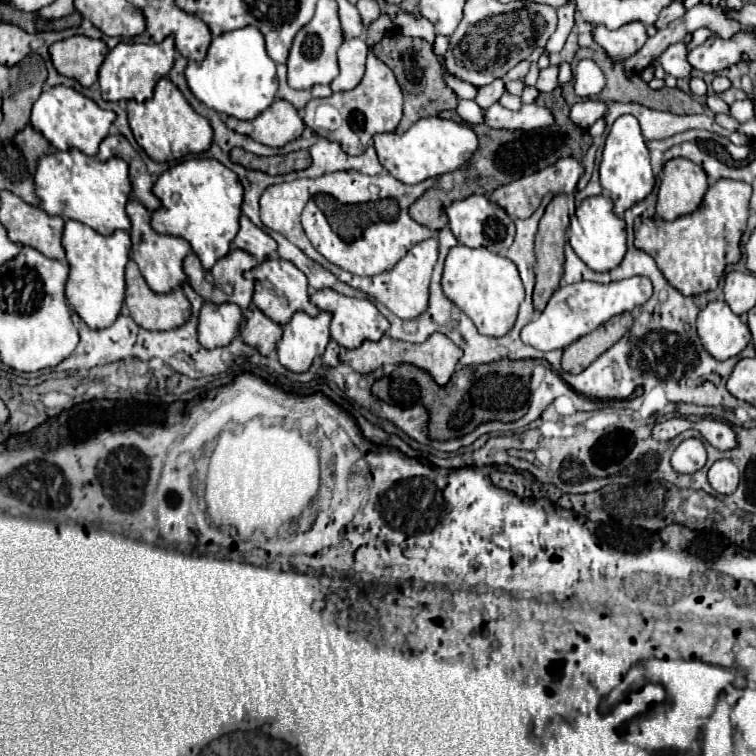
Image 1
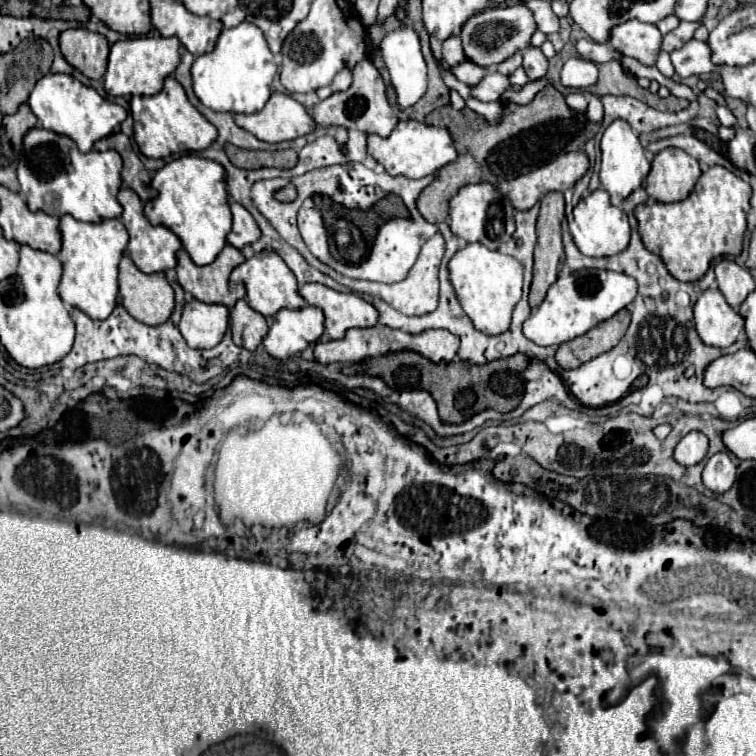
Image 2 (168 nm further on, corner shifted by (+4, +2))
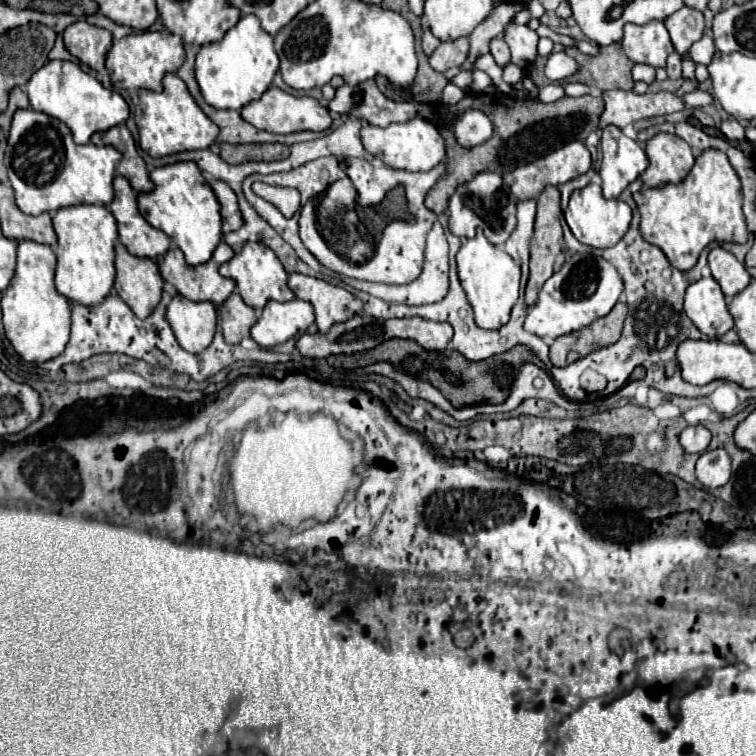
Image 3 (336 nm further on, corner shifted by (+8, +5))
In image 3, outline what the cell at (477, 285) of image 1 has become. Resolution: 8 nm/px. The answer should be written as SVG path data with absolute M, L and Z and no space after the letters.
M477 233L473 239L467 239L457 253L457 269L461 285L469 297L469 303L475 311L475 323L483 329L499 329L509 321L509 313L519 297L519 279L521 269L501 247L489 243L485 235Z

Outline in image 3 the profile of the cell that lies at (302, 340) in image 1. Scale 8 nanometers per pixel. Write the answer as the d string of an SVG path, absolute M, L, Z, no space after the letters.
M301 299L287 303L269 301L255 325L251 327L251 337L261 347L275 347L287 339L305 333L305 329L315 321L313 305Z

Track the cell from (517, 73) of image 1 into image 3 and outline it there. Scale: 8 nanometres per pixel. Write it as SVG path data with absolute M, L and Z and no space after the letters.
M497 35L493 41L491 41L491 55L495 57L495 61L499 65L507 65L509 63L509 47L505 43L505 39L501 39L501 35Z

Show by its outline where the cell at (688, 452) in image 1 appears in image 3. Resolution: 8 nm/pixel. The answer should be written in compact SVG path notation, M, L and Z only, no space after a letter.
M703 425L685 427L679 435L679 443L687 453L703 453L709 447L709 441L711 441L711 431Z

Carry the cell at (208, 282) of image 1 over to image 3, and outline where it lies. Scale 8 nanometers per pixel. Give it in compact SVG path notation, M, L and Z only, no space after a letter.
M221 241L221 243L217 245L217 249L213 251L213 257L211 257L207 263L193 267L193 265L187 265L183 253L181 253L177 247L171 247L171 249L165 253L163 263L159 265L159 271L161 271L161 277L163 277L167 283L171 283L183 297L187 297L187 299L191 299L191 301L209 301L209 303L213 303L213 305L221 305L221 303L233 293L235 283L233 283L233 279L227 279L227 277L221 277L221 275L219 275L219 265L223 265L225 261L229 261L233 255L235 255L233 249L231 249L227 243Z

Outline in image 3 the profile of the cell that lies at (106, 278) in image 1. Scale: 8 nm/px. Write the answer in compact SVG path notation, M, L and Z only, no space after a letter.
M73 205L59 209L53 217L53 227L57 231L59 243L55 285L57 291L73 303L97 305L105 295L109 295L115 281L115 241L117 241L117 221L113 213L103 205Z

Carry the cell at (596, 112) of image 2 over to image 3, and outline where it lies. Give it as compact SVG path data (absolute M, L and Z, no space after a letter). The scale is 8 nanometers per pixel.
M565 83L563 89L565 89L567 97L581 97L581 95L589 93L589 87L583 83Z

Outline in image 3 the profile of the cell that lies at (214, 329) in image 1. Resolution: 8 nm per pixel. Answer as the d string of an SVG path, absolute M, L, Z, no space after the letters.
M177 293L167 305L167 321L185 351L201 353L213 341L217 309L213 303L195 303Z

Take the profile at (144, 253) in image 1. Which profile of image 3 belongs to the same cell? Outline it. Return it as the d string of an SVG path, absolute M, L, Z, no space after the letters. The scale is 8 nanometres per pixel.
M121 175L113 179L113 189L115 199L109 205L109 209L117 219L119 241L127 247L131 255L137 257L153 259L157 255L163 255L169 249L171 239L143 219L143 215L137 209L137 191L133 191L129 181Z

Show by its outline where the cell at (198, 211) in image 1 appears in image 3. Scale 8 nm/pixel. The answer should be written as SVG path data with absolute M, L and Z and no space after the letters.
M173 163L153 169L151 181L155 183L155 189L137 197L141 215L145 215L155 229L169 235L171 243L183 251L189 265L209 261L221 241L221 215L213 189L203 179L201 171L197 171L193 163Z

